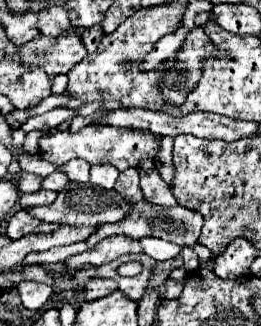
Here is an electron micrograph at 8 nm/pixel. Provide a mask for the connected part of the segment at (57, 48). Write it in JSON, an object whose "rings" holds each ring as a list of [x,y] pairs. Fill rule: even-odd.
{"rings":[[[75,26],[67,34],[61,34],[61,42],[57,42],[57,38],[47,38],[43,34],[39,34],[31,42],[23,44],[17,50],[17,56],[19,56],[19,62],[23,62],[23,64],[29,66],[27,70],[33,70],[35,68],[35,64],[31,62],[31,48],[33,46],[39,52],[47,52],[45,54],[47,60],[37,62],[37,66],[39,68],[45,68],[45,74],[49,78],[53,78],[57,74],[71,72],[75,68],[75,64],[79,64],[87,56],[87,50],[85,50],[83,40],[79,36],[79,30]]]}

